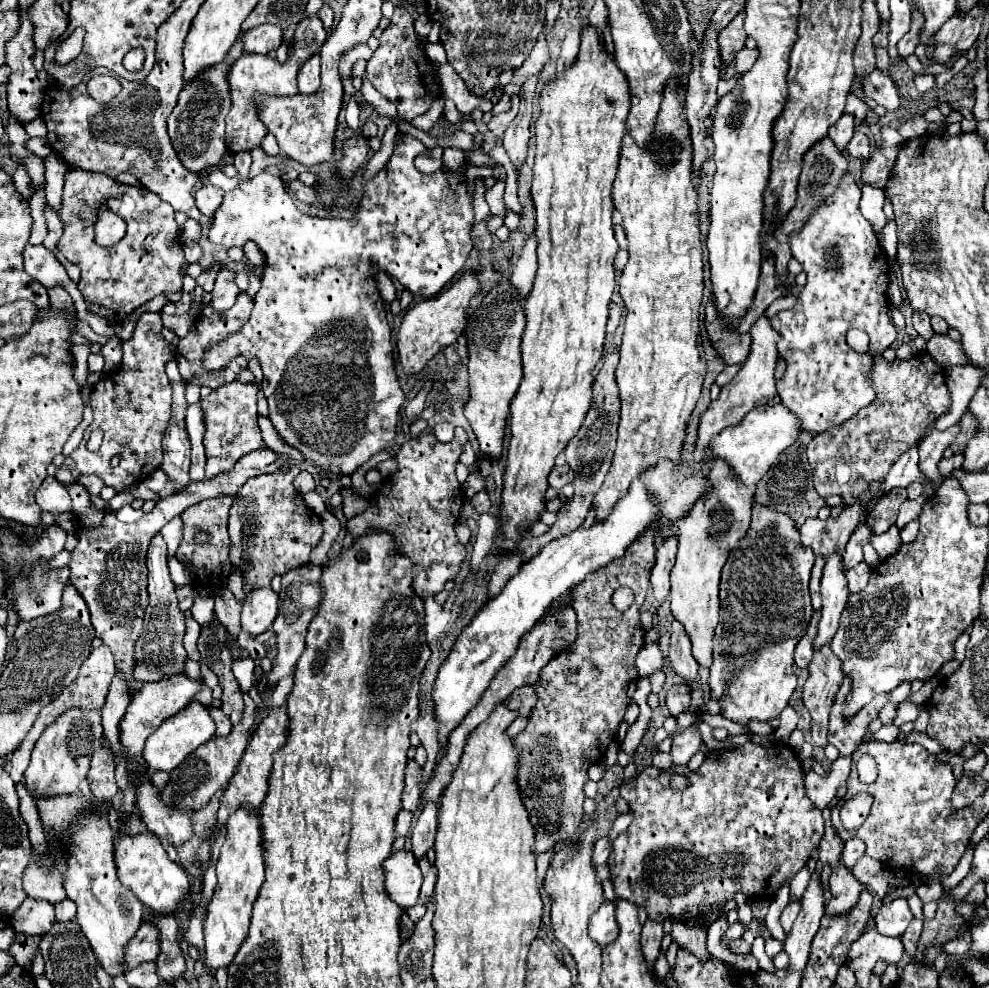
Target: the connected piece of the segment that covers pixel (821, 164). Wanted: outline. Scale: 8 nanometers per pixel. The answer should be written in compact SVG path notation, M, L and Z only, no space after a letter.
M822 137L818 143L814 143L806 155L804 155L804 163L802 163L802 173L798 179L798 197L796 197L796 205L786 213L786 217L780 217L780 223L776 223L772 237L768 237L766 241L766 249L770 251L774 263L776 263L776 277L780 281L784 281L788 277L788 261L792 259L790 253L790 233L800 231L812 217L814 209L818 209L820 205L824 205L824 201L836 191L842 175L848 173L848 161L842 155L842 151L830 141L830 137Z

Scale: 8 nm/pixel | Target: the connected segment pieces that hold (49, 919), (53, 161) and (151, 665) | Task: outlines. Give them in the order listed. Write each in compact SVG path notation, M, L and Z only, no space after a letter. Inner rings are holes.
M26 897L24 903L10 917L10 923L16 933L44 937L52 929L52 925L56 923L54 905Z
M58 155L46 157L46 203L54 213L60 213L62 205L62 187L68 167Z
M154 535L148 547L146 555L148 565L148 595L150 605L144 613L144 629L140 635L140 641L136 641L136 679L138 681L160 681L168 679L176 673L184 671L184 659L186 651L182 647L184 637L184 613L178 609L178 599L174 595L174 583L168 575L166 565L166 543L162 535Z

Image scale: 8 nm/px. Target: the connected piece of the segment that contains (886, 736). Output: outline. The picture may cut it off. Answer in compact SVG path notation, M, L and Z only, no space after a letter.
M886 726L873 734L873 740L882 740L885 742L895 741L900 735L900 730L896 726Z

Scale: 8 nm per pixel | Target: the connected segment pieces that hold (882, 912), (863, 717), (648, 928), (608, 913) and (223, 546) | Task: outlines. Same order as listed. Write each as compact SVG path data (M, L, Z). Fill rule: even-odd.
M894 899L892 903L884 903L878 909L878 915L876 915L878 927L876 929L882 935L898 937L906 931L912 919L914 919L914 915L908 907L908 901L906 899Z
M844 677L840 691L836 693L832 711L830 711L830 727L828 727L828 743L832 743L842 757L850 757L856 747L862 743L862 737L868 731L870 721L878 719L878 711L888 703L889 693L875 696L866 707L862 707L856 715L844 717L844 699L852 689L852 679Z
M648 919L648 921L642 925L642 939L640 939L640 943L642 943L642 953L644 953L644 957L646 957L646 961L648 961L650 965L656 961L656 957L658 957L658 953L660 953L662 935L664 935L662 923Z
M604 901L596 913L590 917L588 923L590 937L598 945L608 945L618 937L618 923L616 923L616 903L614 901Z
M214 497L208 501L200 501L200 505L192 505L182 513L184 523L184 539L176 551L176 559L192 573L194 585L210 585L216 589L216 581L222 575L222 565L230 563L230 537L228 537L228 513L232 507L232 497ZM206 531L208 541L198 543L196 533Z

